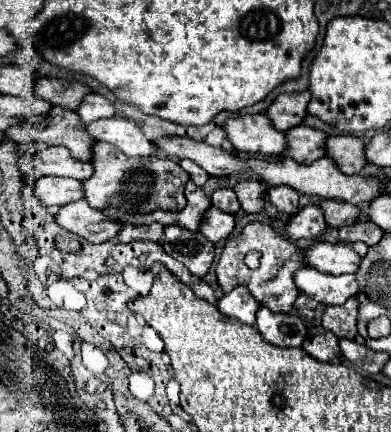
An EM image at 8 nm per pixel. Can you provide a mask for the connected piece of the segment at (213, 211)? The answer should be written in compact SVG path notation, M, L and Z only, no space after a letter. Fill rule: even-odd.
M209 208L205 214L203 214L203 220L199 224L199 232L209 240L209 242L219 242L221 238L227 238L231 234L235 226L235 220L231 214L225 214L225 212L219 212L217 208Z

